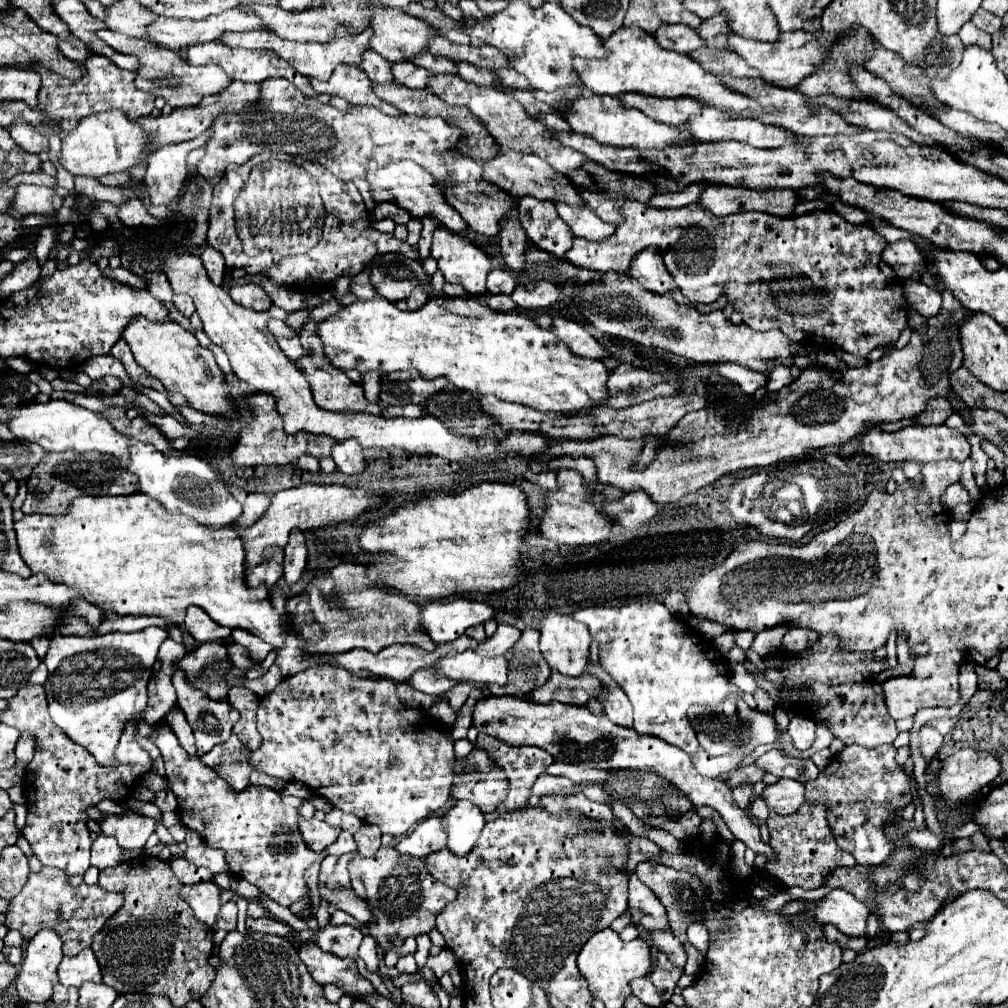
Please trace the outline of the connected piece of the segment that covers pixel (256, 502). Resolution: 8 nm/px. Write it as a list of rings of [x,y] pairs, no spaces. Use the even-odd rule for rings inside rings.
[[[236,491],[236,499],[242,503],[242,515],[238,517],[236,525],[252,525],[254,521],[260,519],[260,515],[264,513],[264,509],[268,509],[270,505],[270,497],[260,495],[260,493],[244,493],[244,491]]]

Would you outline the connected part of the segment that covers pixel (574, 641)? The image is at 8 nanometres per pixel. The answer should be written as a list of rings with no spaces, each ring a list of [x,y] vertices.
[[[550,609],[540,619],[540,651],[542,651],[544,659],[548,661],[548,665],[552,665],[552,669],[556,669],[562,675],[578,677],[584,673],[586,659],[590,653],[590,643],[592,643],[592,637],[588,633],[588,627],[584,623],[574,621],[572,615],[558,613],[556,609]]]

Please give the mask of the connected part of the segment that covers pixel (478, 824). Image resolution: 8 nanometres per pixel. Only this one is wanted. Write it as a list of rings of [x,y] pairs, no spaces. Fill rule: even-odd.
[[[456,801],[456,805],[442,817],[448,831],[446,847],[456,855],[466,855],[474,849],[484,827],[484,815],[470,801]]]

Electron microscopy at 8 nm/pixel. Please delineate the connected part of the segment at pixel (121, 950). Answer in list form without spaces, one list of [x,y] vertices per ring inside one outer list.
[[[140,855],[118,867],[102,869],[98,885],[124,895],[124,905],[116,917],[112,915],[92,941],[104,983],[118,993],[162,995],[178,1007],[200,999],[216,979],[216,969],[208,963],[214,931],[200,923],[180,899],[184,883],[176,879],[170,865],[158,857]]]

